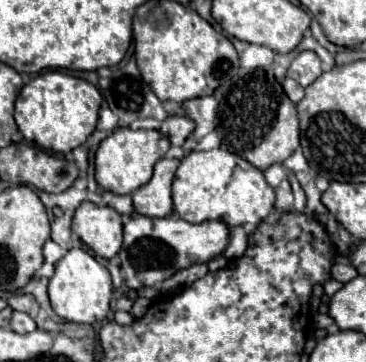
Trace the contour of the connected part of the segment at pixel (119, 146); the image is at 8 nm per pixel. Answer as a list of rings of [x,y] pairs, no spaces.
[[[116,129],[112,135],[108,135],[94,157],[94,177],[100,189],[112,191],[116,195],[130,195],[138,187],[146,185],[150,181],[154,163],[166,155],[170,149],[168,139],[164,139],[156,129]]]

